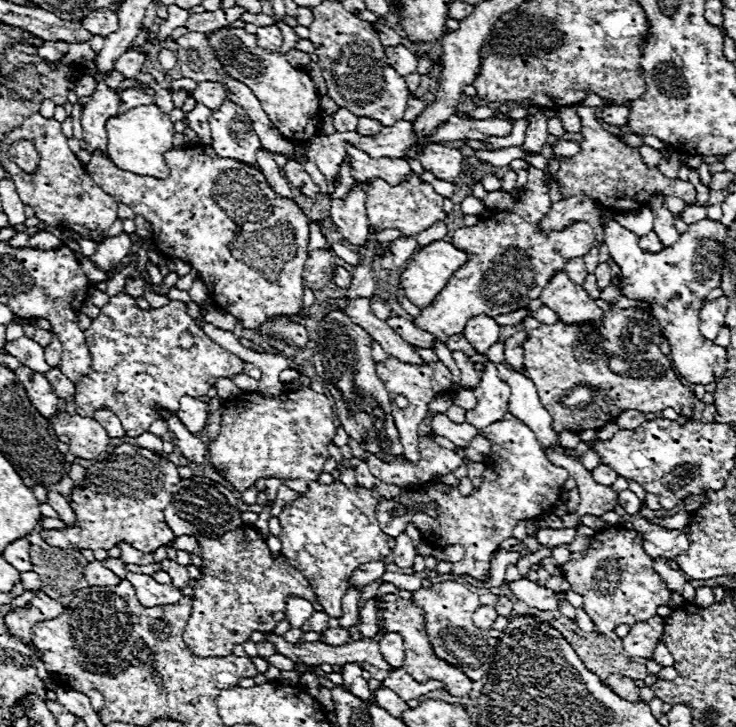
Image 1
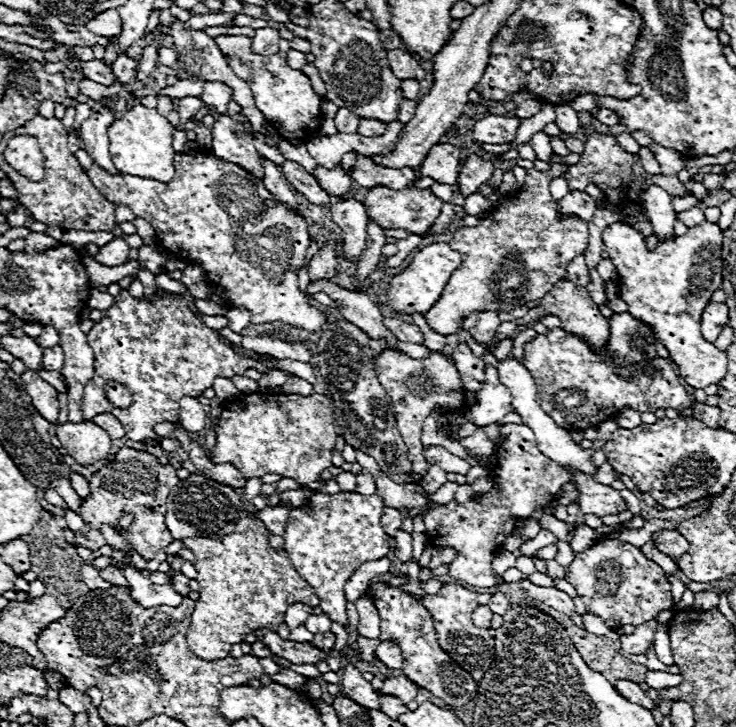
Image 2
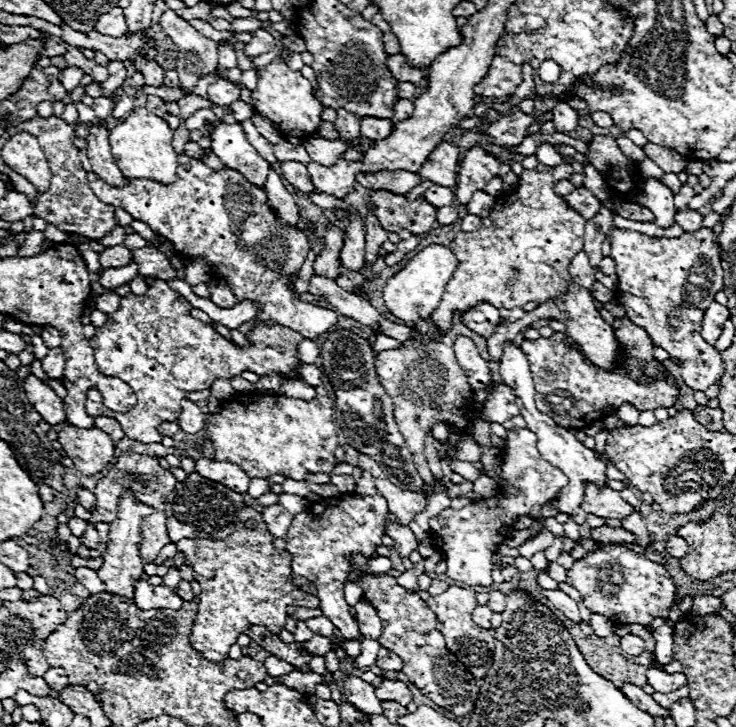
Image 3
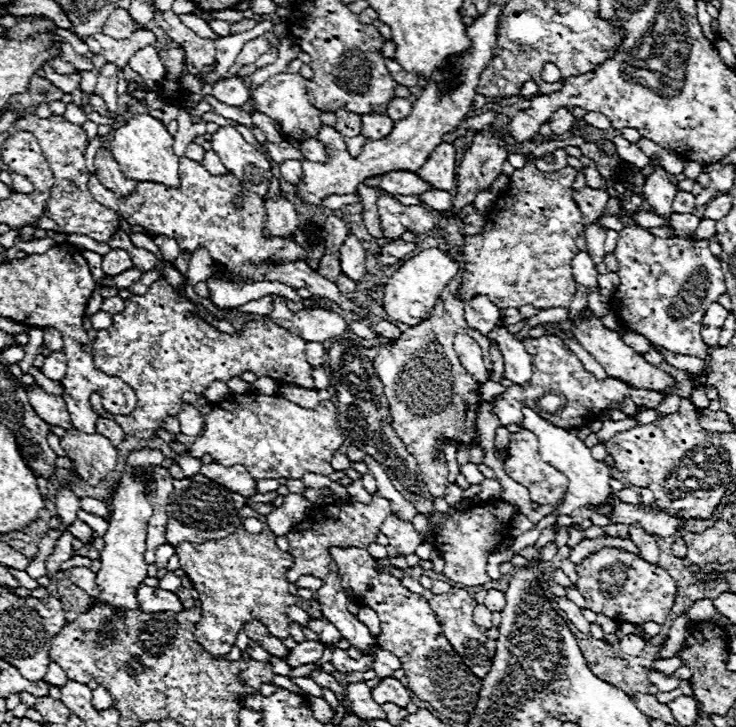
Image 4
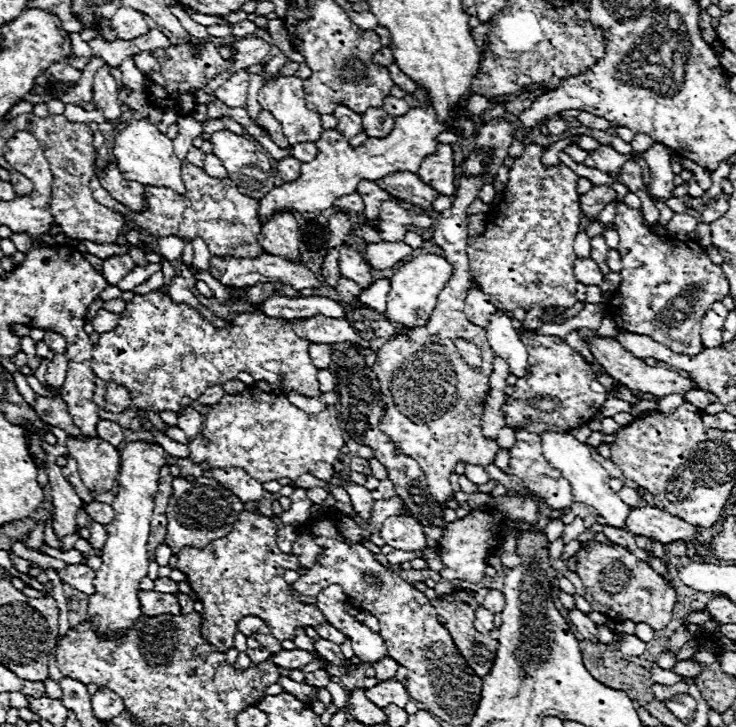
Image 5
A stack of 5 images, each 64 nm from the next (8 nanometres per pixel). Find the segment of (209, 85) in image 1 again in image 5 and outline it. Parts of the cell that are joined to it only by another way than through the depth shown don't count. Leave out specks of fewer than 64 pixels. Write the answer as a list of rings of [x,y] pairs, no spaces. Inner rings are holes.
[[[244,70],[232,74],[216,92],[214,96],[224,102],[226,106],[230,108],[238,108],[238,106],[244,106],[246,104],[246,90],[248,90],[248,74]]]

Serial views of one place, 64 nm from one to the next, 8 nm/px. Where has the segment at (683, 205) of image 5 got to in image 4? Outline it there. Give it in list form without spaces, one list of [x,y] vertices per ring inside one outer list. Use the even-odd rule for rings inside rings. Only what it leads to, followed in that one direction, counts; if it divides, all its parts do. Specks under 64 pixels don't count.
[[[677,190],[676,196],[672,203],[672,209],[675,213],[692,213],[696,208],[695,196],[686,191]]]

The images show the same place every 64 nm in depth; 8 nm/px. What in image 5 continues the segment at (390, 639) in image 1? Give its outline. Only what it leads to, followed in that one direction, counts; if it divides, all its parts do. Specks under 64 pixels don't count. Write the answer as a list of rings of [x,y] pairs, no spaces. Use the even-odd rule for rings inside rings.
[[[386,656],[384,660],[380,660],[380,662],[376,662],[376,664],[374,664],[376,678],[378,678],[378,680],[388,680],[388,678],[396,676],[398,666],[400,666],[400,664],[398,664],[396,660],[392,660],[392,656]]]

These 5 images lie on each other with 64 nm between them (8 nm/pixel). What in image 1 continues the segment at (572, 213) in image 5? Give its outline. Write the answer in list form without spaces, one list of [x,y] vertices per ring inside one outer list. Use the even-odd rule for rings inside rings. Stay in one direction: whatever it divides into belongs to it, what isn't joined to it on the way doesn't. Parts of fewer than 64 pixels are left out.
[[[528,168],[526,192],[520,196],[520,200],[512,212],[496,212],[494,220],[486,220],[486,222],[482,220],[480,224],[476,224],[472,228],[458,228],[454,232],[452,242],[456,242],[458,248],[464,248],[470,254],[470,260],[468,260],[468,264],[464,264],[464,268],[460,268],[456,272],[456,276],[452,276],[452,280],[448,280],[448,288],[444,288],[444,292],[440,292],[440,296],[436,296],[436,300],[432,300],[432,304],[428,304],[428,308],[422,308],[420,314],[414,318],[414,324],[420,330],[426,330],[426,332],[438,336],[440,340],[446,340],[448,336],[462,334],[466,320],[470,320],[472,316],[484,314],[484,316],[496,318],[500,314],[528,308],[530,300],[540,298],[542,288],[548,284],[548,280],[554,276],[556,270],[562,270],[570,258],[584,256],[590,252],[590,248],[594,246],[594,240],[596,240],[590,224],[576,222],[576,224],[572,224],[560,232],[552,232],[552,234],[542,234],[538,230],[538,220],[552,206],[552,202],[548,198],[548,188],[544,186],[544,176],[546,176],[546,172]]]

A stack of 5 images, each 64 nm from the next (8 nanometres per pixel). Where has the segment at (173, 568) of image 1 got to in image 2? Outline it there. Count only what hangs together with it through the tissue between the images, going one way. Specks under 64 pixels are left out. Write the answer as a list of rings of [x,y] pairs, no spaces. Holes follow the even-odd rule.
[[[176,570],[176,572],[172,574],[172,586],[176,588],[176,592],[182,592],[182,596],[188,596],[188,592],[190,592],[190,588],[188,588],[188,578],[186,578],[180,570]]]

